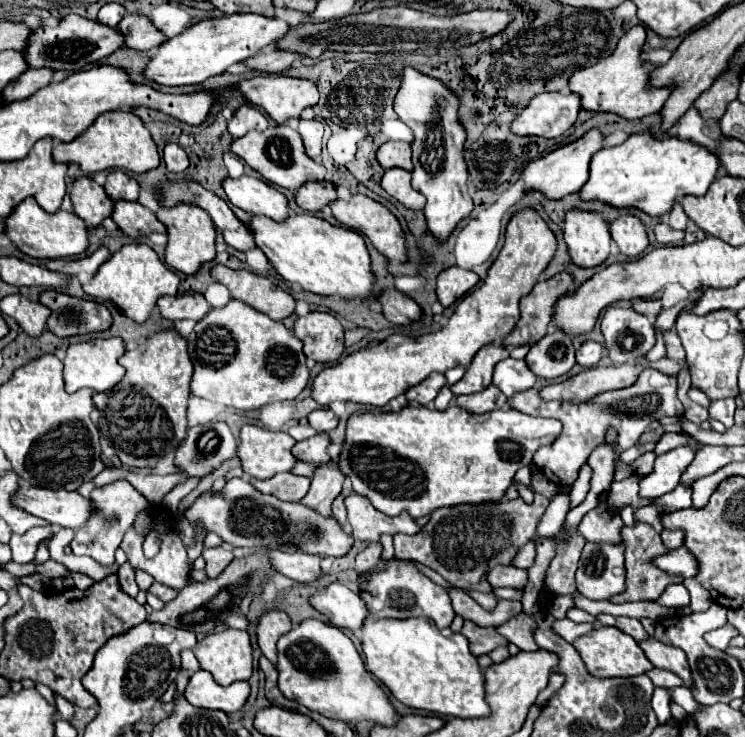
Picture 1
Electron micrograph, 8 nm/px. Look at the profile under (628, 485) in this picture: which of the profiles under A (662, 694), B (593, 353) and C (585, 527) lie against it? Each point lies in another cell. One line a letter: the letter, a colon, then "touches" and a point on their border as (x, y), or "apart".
A: apart
B: apart
C: touches (610, 509)

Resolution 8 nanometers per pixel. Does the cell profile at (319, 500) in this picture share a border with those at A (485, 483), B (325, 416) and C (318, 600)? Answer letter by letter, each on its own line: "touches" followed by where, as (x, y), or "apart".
A: touches (340, 470)
B: apart
C: apart

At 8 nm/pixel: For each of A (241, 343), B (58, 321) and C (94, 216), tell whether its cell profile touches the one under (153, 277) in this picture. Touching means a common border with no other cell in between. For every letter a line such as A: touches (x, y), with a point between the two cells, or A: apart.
A: apart
B: touches (97, 300)
C: apart

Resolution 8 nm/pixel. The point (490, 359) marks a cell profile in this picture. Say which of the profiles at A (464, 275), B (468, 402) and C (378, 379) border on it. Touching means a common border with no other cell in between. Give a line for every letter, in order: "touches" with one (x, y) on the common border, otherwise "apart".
A: apart
B: touches (474, 392)
C: touches (480, 348)

